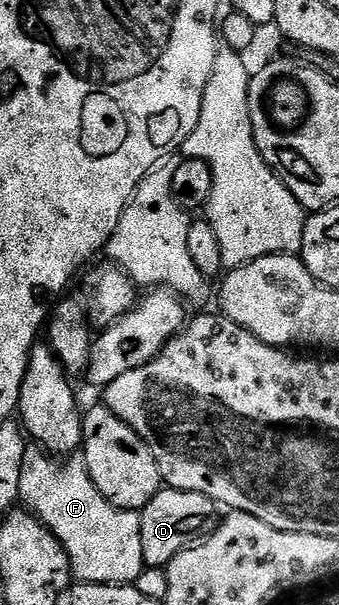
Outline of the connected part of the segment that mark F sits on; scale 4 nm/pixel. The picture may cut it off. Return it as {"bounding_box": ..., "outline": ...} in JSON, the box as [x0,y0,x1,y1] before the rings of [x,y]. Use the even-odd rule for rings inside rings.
{"bounding_box":[19,444,145,586],"outline":[[[38,444],[28,445],[25,460],[21,460],[19,502],[40,522],[47,525],[53,536],[57,536],[69,558],[72,575],[80,583],[103,582],[106,586],[125,586],[134,584],[137,576],[141,576],[141,572],[145,569],[141,552],[140,511],[122,510],[109,504],[109,500],[105,500],[105,496],[97,492],[97,484],[93,484],[82,457],[71,456],[66,460],[60,460],[48,454]]]}

